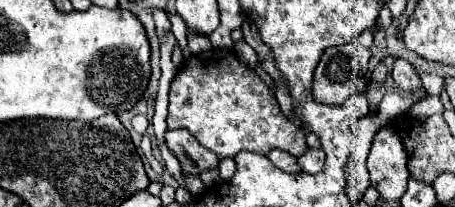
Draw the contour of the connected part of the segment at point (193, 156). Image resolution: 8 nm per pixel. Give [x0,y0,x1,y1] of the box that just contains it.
[165,130,219,174]

